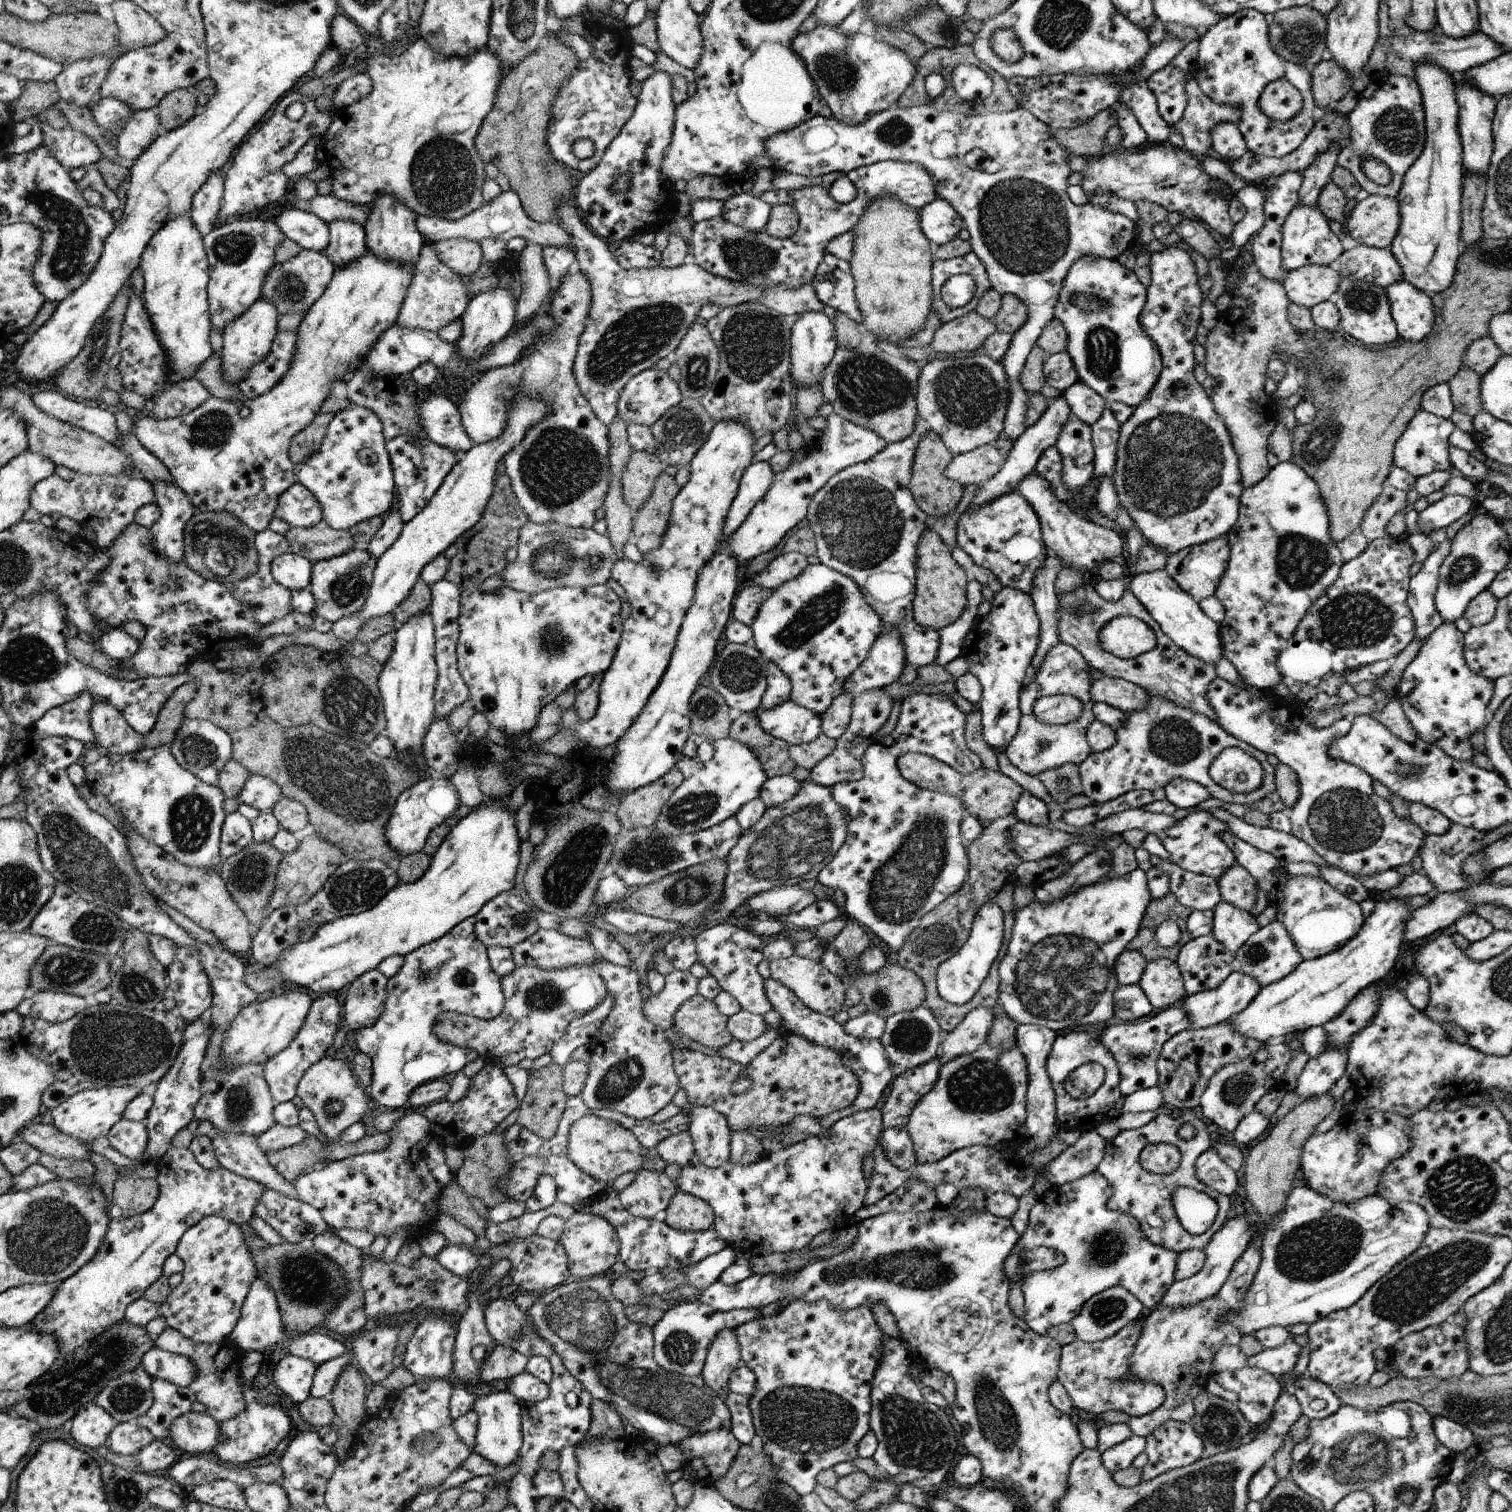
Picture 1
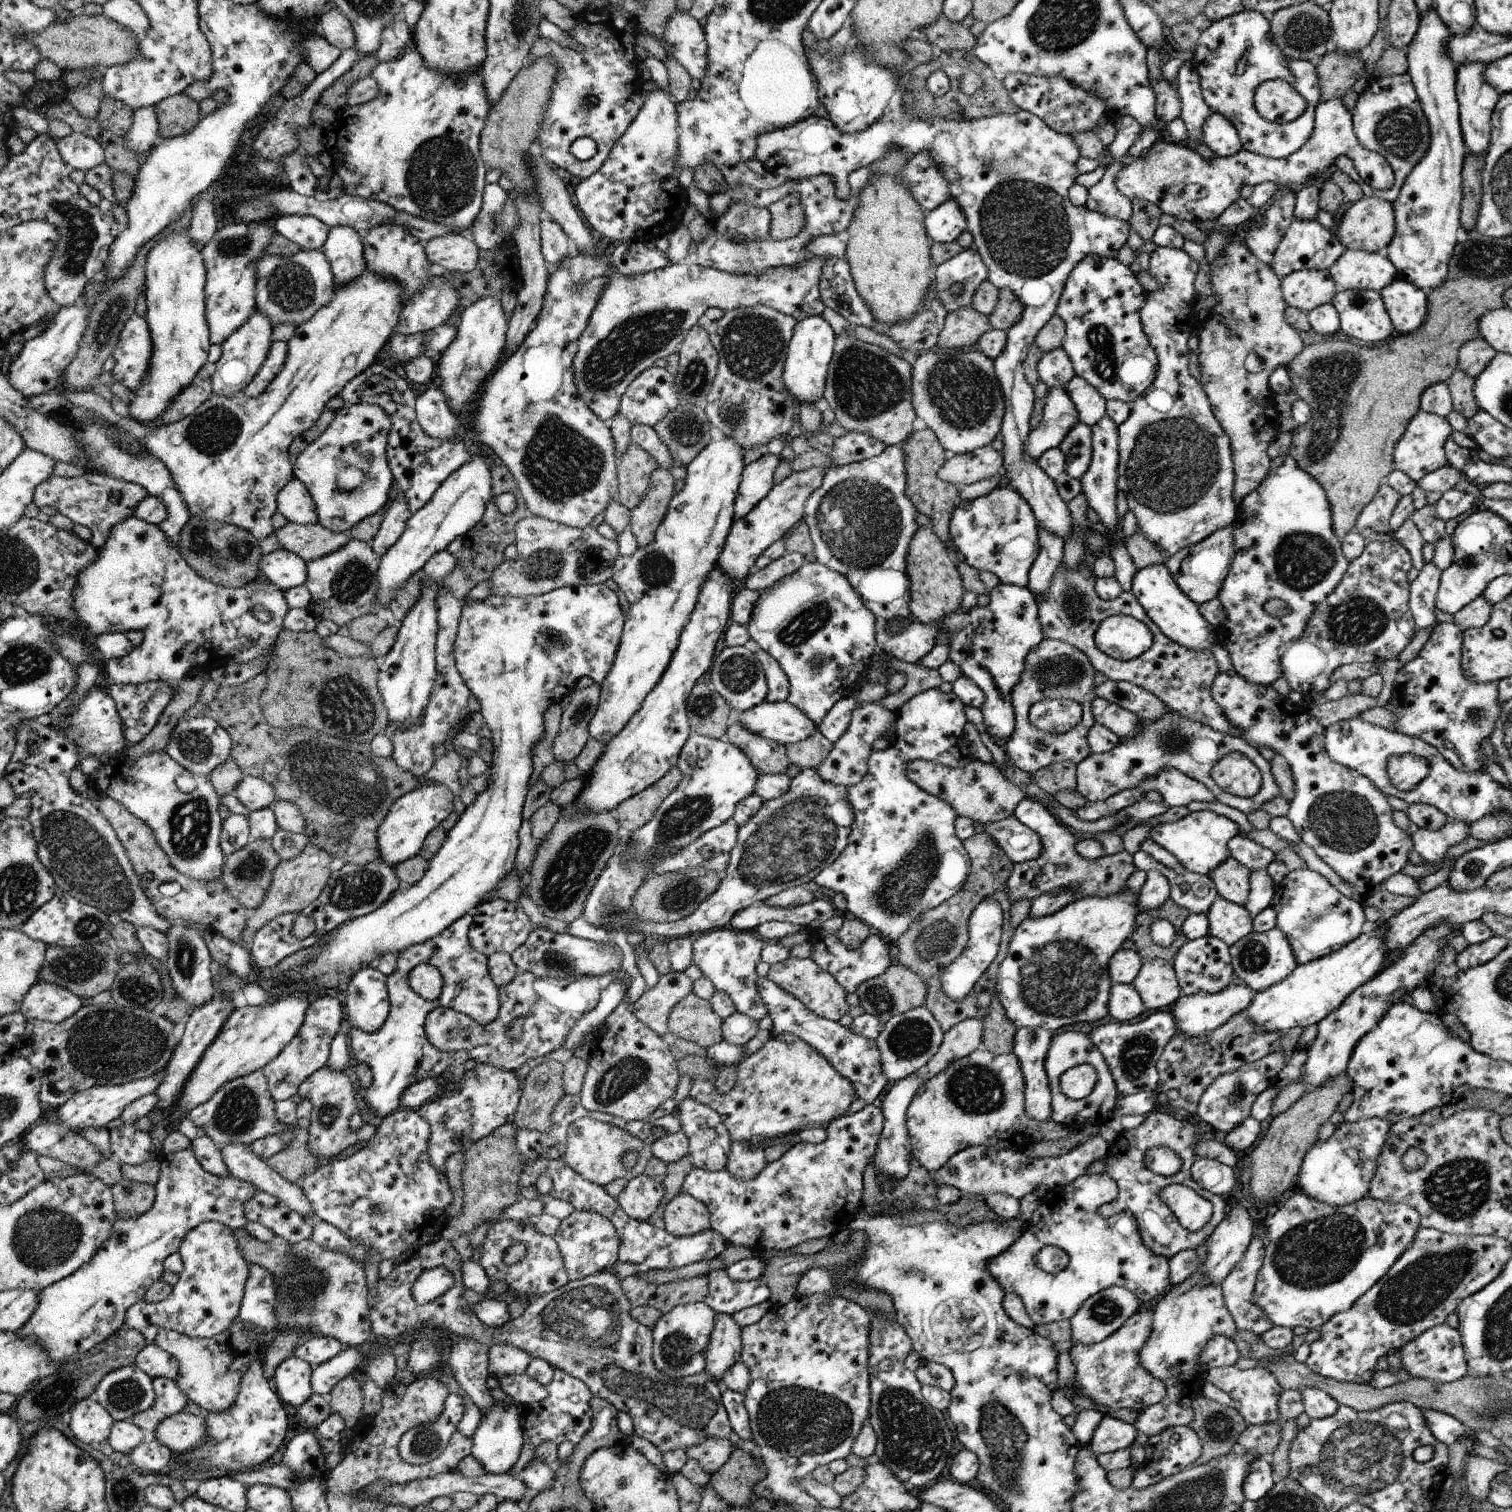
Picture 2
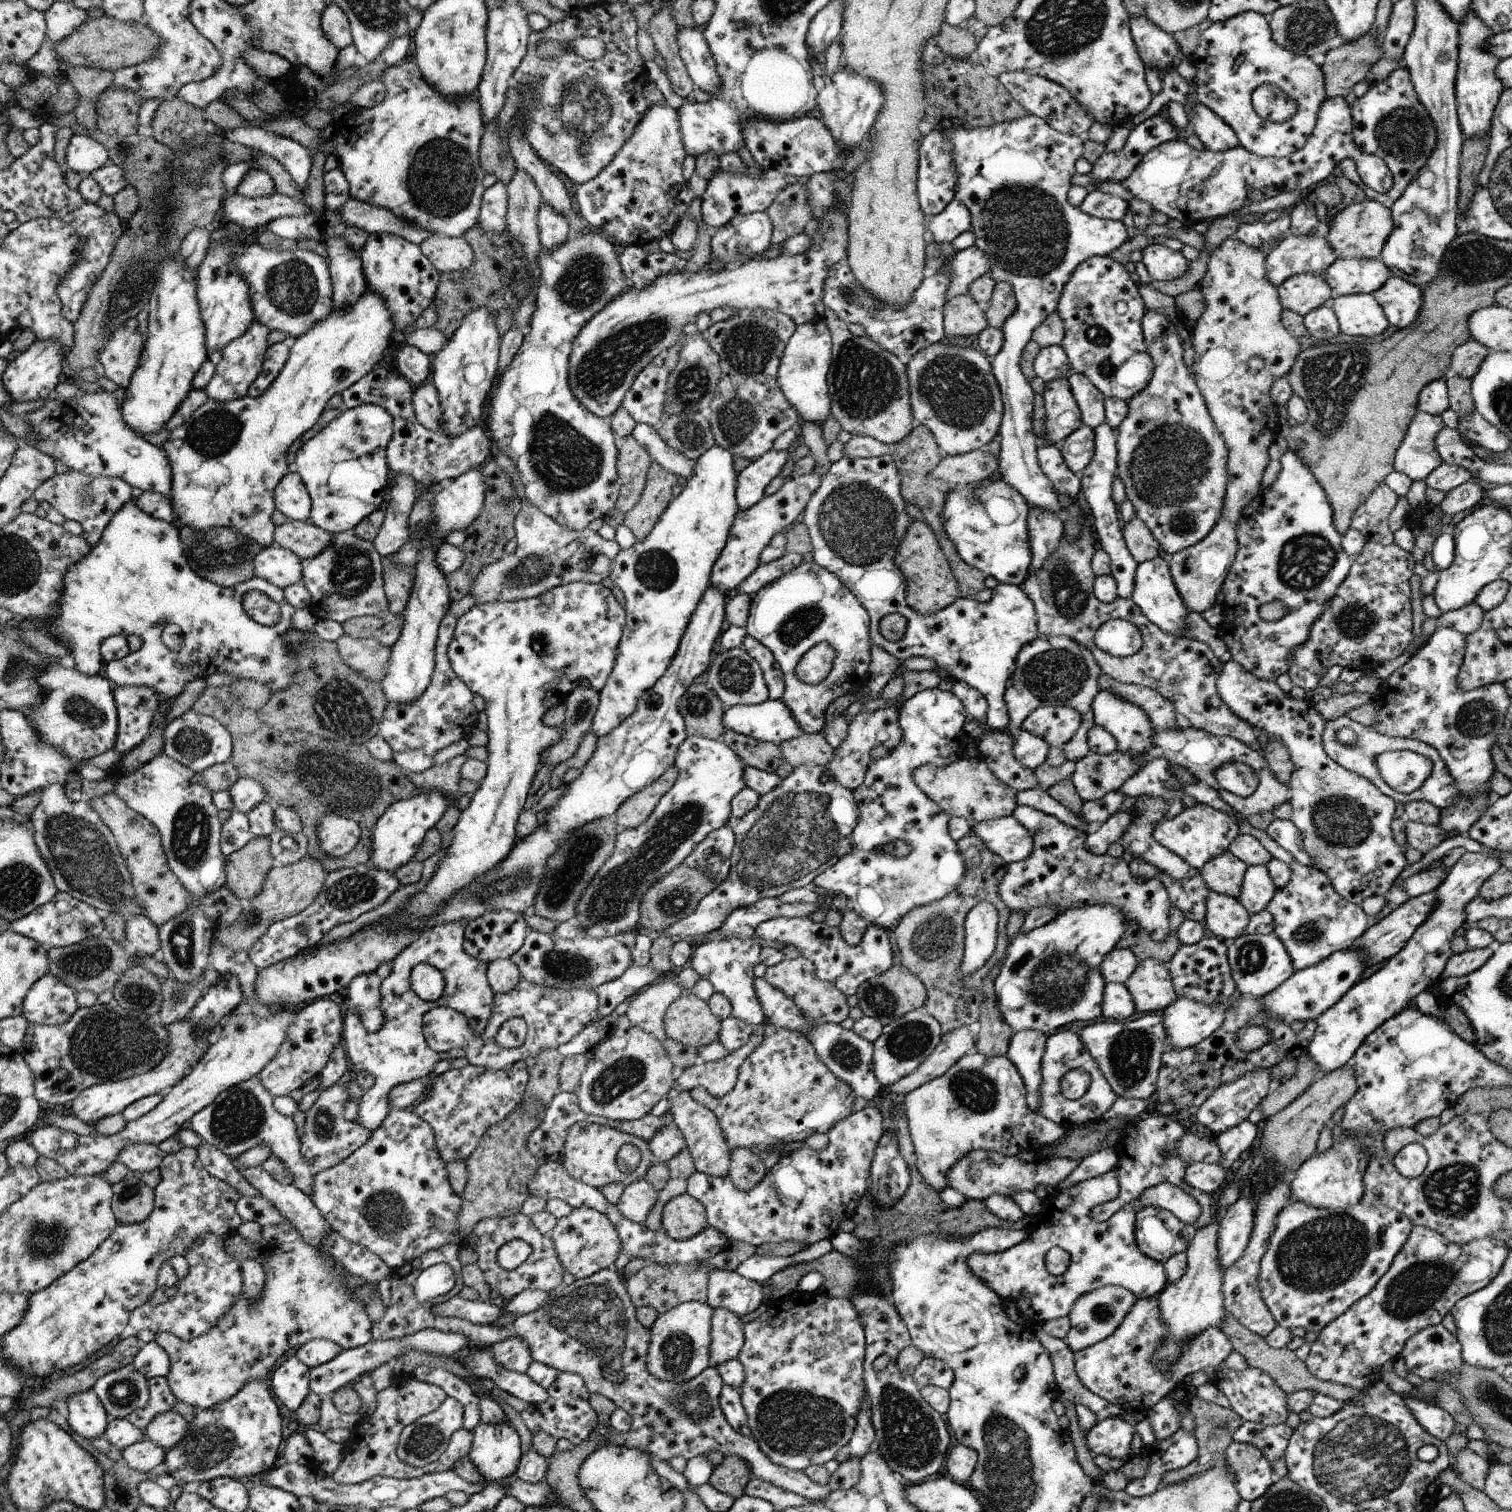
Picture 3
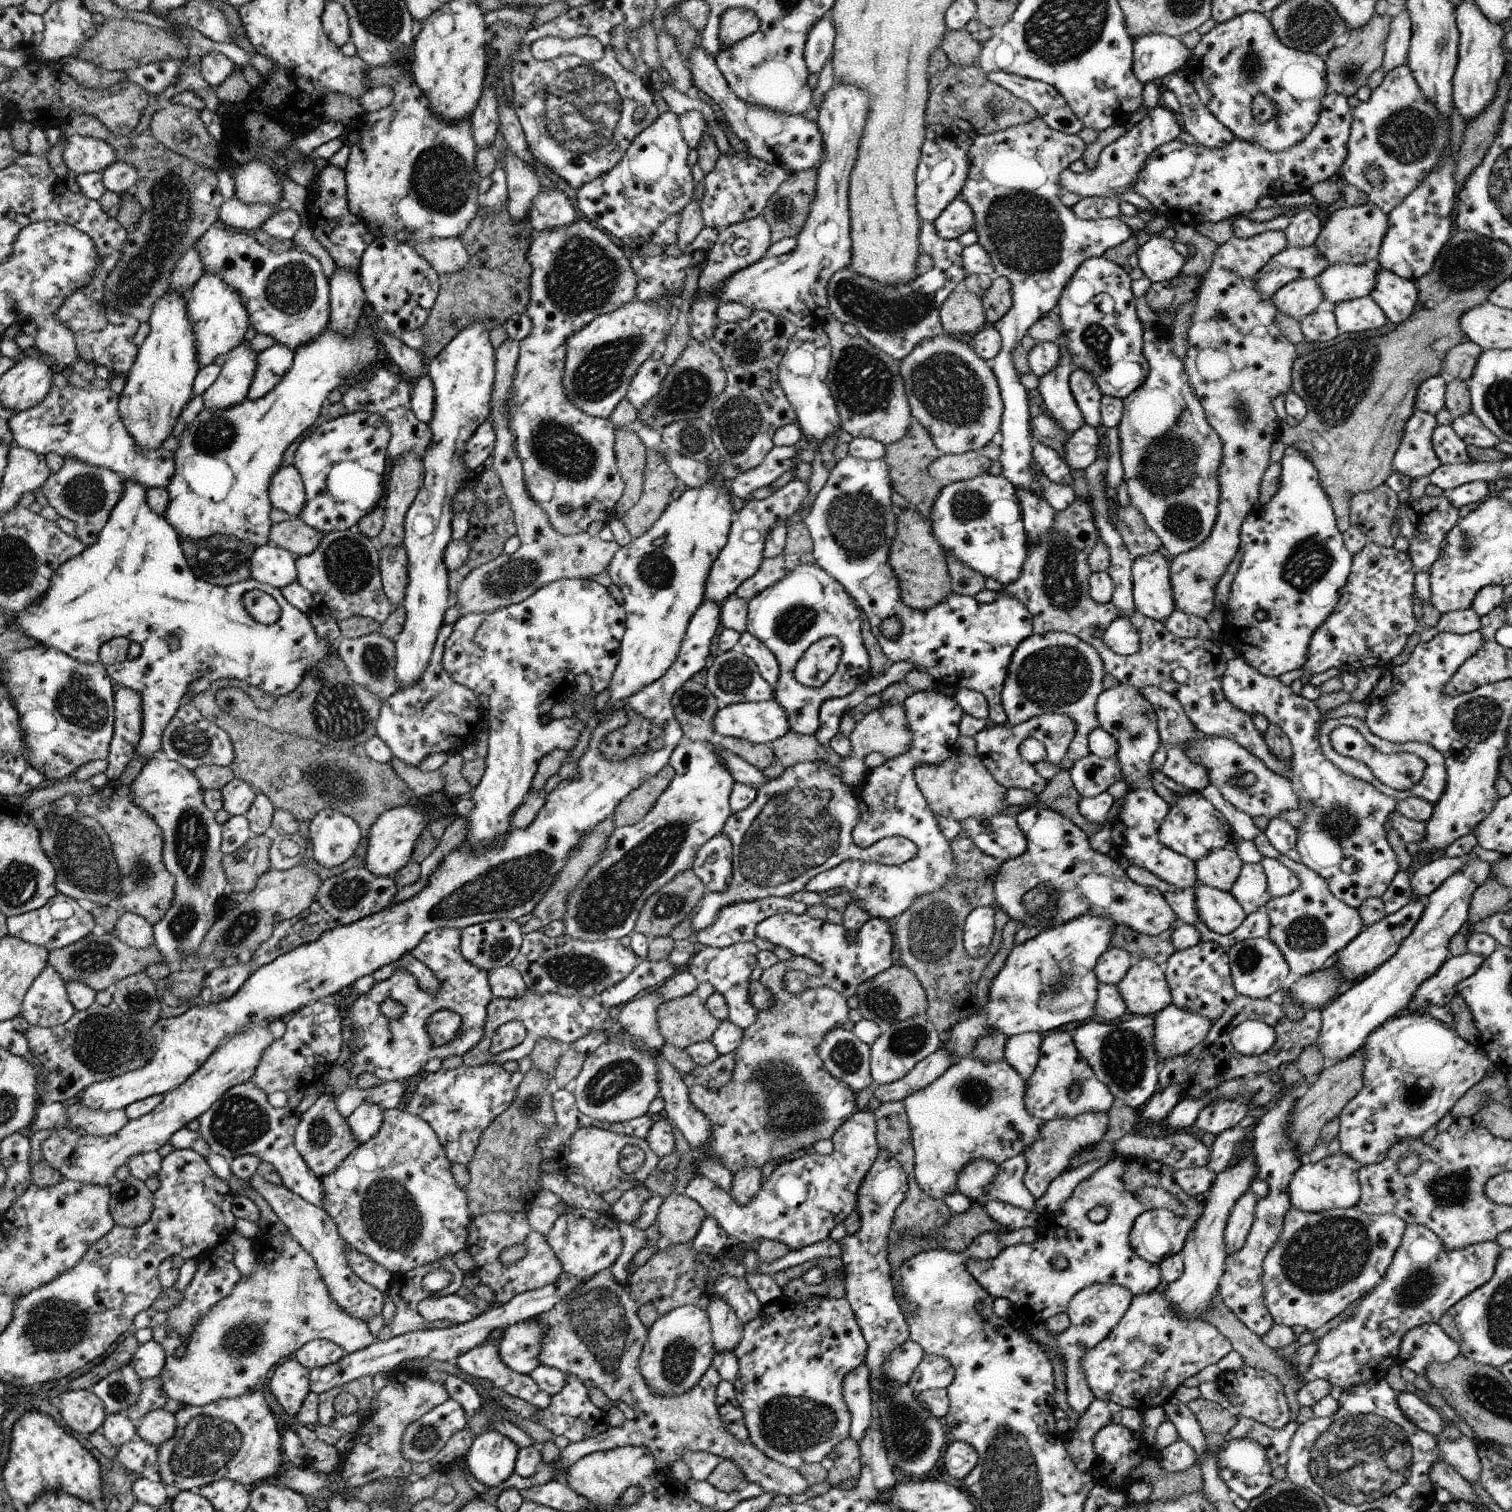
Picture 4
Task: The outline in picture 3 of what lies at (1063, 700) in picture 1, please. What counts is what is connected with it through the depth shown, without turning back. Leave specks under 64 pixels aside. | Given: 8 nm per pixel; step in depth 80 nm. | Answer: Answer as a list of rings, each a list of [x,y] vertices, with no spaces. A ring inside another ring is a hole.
[[[1038,706],[1022,722],[1025,731],[1042,737],[1048,744],[1066,744],[1078,730],[1082,717],[1072,707]]]

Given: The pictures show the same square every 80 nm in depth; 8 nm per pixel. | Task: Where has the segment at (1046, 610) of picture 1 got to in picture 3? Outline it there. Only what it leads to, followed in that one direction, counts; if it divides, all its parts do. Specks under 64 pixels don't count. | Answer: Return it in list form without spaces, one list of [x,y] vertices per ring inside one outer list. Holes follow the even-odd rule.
[[[1036,505],[1029,508],[1027,527],[1029,543],[1032,551],[1030,573],[1037,571],[1047,559],[1047,556],[1059,545],[1064,537],[1063,517],[1054,511],[1041,509]]]

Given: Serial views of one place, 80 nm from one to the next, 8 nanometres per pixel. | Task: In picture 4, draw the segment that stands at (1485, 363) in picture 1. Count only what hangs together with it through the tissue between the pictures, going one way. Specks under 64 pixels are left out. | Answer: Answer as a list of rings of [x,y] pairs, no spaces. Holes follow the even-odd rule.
[[[1462,340],[1453,346],[1443,360],[1443,374],[1447,380],[1460,379],[1467,382],[1473,375],[1482,351],[1484,351],[1483,348],[1470,340]]]

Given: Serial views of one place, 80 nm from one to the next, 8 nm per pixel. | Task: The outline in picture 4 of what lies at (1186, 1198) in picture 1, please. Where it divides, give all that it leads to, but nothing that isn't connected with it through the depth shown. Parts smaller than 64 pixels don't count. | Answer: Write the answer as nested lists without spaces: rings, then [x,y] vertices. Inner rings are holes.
[[[1116,1154],[1113,1159],[1104,1163],[1104,1166],[1098,1167],[1091,1175],[1082,1179],[1072,1191],[1072,1196],[1061,1205],[1057,1212],[1039,1214],[1035,1228],[1037,1239],[1032,1244],[1022,1243],[1004,1247],[992,1260],[968,1262],[967,1267],[975,1276],[978,1284],[981,1284],[982,1288],[995,1299],[1011,1300],[1015,1306],[1016,1318],[1036,1317],[1036,1321],[1040,1320],[1042,1324],[1051,1316],[1066,1313],[1069,1300],[1089,1284],[1116,1284],[1127,1288],[1133,1295],[1141,1295],[1156,1288],[1163,1288],[1158,1265],[1149,1263],[1135,1254],[1129,1243],[1129,1232],[1135,1218],[1146,1210],[1167,1208],[1177,1216],[1182,1216],[1185,1213],[1185,1207],[1175,1195],[1162,1188],[1144,1187],[1137,1191],[1127,1189],[1123,1181],[1127,1158],[1129,1164],[1130,1156]],[[1096,1207],[1104,1207],[1107,1210],[1106,1218],[1098,1221],[1090,1219],[1089,1212]],[[1057,1255],[1067,1259],[1066,1268],[1055,1269],[1053,1261]]]

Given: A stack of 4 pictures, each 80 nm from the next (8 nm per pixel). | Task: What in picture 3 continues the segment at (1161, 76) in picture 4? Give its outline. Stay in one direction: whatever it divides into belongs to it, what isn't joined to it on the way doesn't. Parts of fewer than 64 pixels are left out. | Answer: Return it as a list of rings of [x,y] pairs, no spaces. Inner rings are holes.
[[[1131,17],[1129,25],[1138,56],[1146,68],[1154,68],[1159,74],[1166,68],[1172,68],[1174,58],[1181,51],[1174,37],[1159,29],[1146,17]]]

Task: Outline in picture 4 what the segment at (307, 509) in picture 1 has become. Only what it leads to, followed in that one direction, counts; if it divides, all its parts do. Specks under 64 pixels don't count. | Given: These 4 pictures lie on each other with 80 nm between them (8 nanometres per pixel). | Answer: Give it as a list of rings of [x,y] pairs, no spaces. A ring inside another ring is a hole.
[[[282,464],[277,474],[272,476],[269,499],[274,508],[284,510],[291,517],[301,516],[307,502],[307,496],[301,473],[293,464]]]

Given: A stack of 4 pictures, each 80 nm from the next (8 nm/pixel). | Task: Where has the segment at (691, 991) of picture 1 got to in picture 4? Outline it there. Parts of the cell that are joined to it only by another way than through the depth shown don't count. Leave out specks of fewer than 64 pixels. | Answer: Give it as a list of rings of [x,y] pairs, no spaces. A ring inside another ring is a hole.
[[[656,989],[641,993],[621,1007],[617,1026],[660,1051],[666,1043],[657,1027],[657,1008],[664,1002]]]

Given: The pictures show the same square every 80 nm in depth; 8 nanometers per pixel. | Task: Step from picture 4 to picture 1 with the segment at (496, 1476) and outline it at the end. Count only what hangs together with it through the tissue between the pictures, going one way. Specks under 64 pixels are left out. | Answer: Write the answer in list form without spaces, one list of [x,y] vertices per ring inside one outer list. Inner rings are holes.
[[[506,1391],[494,1392],[490,1395],[480,1395],[475,1400],[473,1409],[478,1415],[477,1433],[473,1452],[477,1452],[492,1462],[498,1469],[508,1467],[519,1458],[520,1450],[524,1444],[524,1433],[520,1430],[520,1404],[512,1393]]]

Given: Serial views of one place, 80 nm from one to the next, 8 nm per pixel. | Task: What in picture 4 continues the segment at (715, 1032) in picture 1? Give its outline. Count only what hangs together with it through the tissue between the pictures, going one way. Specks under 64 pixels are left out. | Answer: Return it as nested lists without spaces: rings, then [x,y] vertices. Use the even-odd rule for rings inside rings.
[[[696,992],[664,1001],[657,1008],[657,1027],[666,1043],[685,1049],[695,1042],[710,1040],[720,1021]]]

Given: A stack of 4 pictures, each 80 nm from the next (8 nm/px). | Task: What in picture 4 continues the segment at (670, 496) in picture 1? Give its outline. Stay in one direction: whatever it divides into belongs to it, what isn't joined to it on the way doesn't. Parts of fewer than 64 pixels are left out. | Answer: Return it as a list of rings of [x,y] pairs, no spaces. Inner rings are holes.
[[[647,450],[647,466],[643,494],[638,502],[621,518],[630,536],[635,539],[648,532],[667,510],[672,490],[676,488],[676,473],[656,450]]]

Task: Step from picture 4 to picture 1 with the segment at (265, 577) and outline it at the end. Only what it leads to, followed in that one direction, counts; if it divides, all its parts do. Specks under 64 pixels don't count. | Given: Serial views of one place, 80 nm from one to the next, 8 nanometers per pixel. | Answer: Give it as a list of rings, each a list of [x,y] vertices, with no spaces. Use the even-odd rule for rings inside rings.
[[[298,553],[278,555],[272,562],[273,577],[291,591],[306,589],[312,582],[313,562]]]

